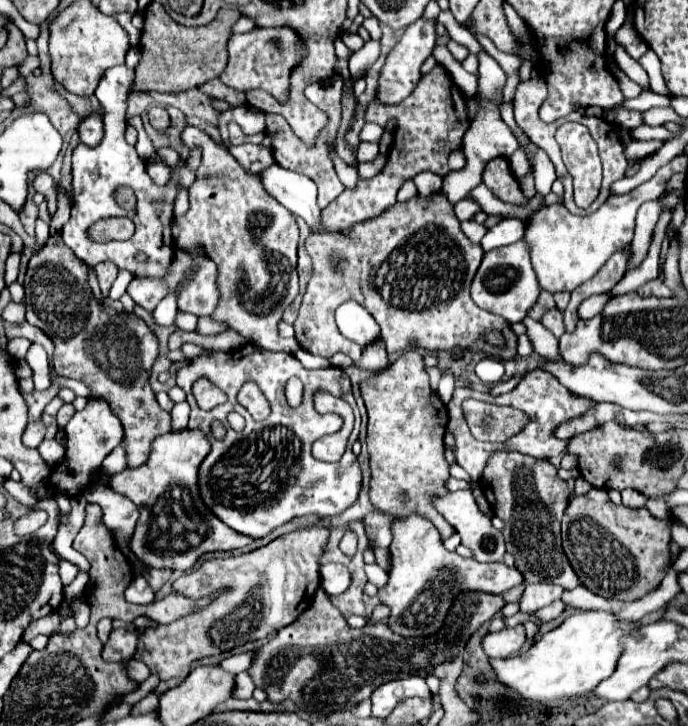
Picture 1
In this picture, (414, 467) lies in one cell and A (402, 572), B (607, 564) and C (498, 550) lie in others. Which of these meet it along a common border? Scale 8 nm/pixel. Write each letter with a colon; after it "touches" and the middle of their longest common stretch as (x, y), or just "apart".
A: touches (428, 521)
B: apart
C: touches (439, 511)

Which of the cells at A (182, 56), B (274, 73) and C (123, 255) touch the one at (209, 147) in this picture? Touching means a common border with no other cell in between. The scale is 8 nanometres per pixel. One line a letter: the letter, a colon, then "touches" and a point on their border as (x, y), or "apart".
A: apart
B: apart
C: touches (171, 232)

